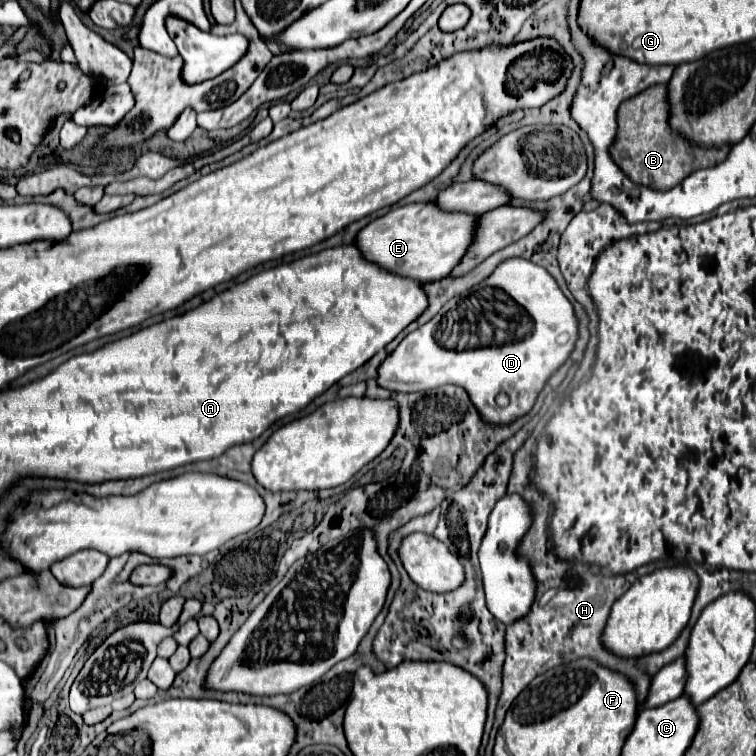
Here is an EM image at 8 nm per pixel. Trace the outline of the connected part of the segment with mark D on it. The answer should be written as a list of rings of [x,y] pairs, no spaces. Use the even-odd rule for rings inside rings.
[[[509,258],[499,264],[489,278],[451,298],[427,324],[407,334],[395,352],[381,364],[379,384],[399,392],[417,392],[455,384],[467,390],[469,400],[475,404],[479,418],[485,424],[507,426],[531,412],[547,380],[571,358],[577,340],[579,320],[573,304],[563,296],[555,278],[529,260]]]

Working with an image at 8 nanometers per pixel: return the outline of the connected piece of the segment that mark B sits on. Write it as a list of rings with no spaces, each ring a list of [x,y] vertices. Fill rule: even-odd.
[[[655,84],[635,94],[631,100],[625,100],[617,112],[617,120],[619,134],[617,142],[611,148],[613,160],[633,182],[657,190],[669,190],[681,184],[691,172],[723,162],[731,150],[731,144],[723,144],[719,148],[701,146],[671,128],[667,84]]]

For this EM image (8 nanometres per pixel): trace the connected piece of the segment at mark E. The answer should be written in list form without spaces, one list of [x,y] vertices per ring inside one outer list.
[[[413,202],[399,206],[385,216],[367,224],[355,244],[361,248],[363,256],[395,274],[409,276],[421,282],[435,282],[451,274],[451,268],[463,260],[471,240],[475,240],[473,230],[479,226],[479,214],[447,212],[437,206],[437,202]]]

